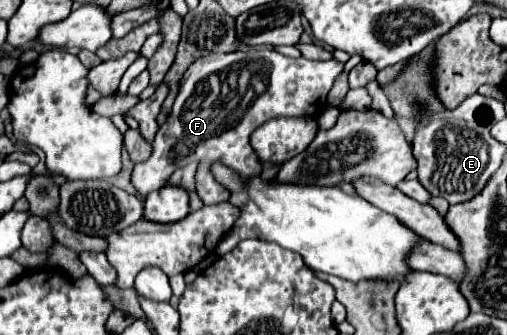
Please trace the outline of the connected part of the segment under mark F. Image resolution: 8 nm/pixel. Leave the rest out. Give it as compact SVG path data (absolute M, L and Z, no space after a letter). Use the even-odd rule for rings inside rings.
M249 49L249 51L233 51L233 53L209 53L201 59L197 59L183 75L179 85L179 95L173 103L173 109L167 117L167 121L161 125L155 141L153 141L153 155L133 167L131 173L131 185L135 191L139 191L143 197L147 197L153 191L159 191L167 185L167 177L177 169L191 161L199 161L198 187L196 192L201 197L203 205L217 205L229 199L229 191L223 185L217 185L213 181L213 175L209 173L209 167L213 161L221 161L227 167L233 167L241 177L251 177L261 173L261 163L249 145L249 135L255 127L263 125L269 119L275 117L305 117L315 115L327 101L327 93L333 87L335 77L343 71L343 63L331 59L331 61L311 61L305 57L291 59L275 49Z

